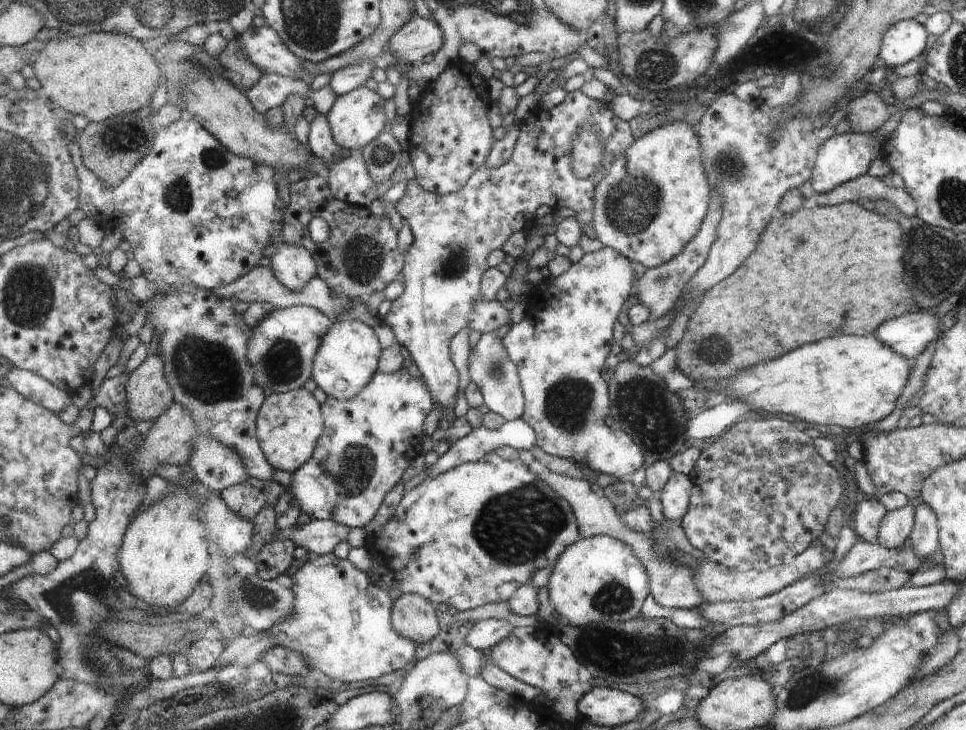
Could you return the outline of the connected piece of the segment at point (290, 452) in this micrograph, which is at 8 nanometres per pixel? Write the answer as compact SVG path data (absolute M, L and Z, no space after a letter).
M304 387L286 393L269 393L259 409L256 428L264 456L276 470L292 473L313 455L316 440L324 432L320 404Z

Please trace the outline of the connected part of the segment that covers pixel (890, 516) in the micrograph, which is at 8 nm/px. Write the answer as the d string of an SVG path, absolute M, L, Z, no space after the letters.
M911 504L887 512L877 534L877 543L881 547L898 550L913 532L915 521L916 510Z

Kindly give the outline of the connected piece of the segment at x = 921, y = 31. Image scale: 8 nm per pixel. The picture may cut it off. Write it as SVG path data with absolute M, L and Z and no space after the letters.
M914 19L898 22L891 29L887 29L884 41L881 43L882 64L890 69L898 64L906 64L920 56L926 48L928 31Z

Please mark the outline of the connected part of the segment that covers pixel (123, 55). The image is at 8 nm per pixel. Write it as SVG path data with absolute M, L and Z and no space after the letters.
M105 31L86 33L80 38L72 38L72 34L56 36L31 65L43 89L59 106L96 123L150 106L162 78L156 58L142 41Z

